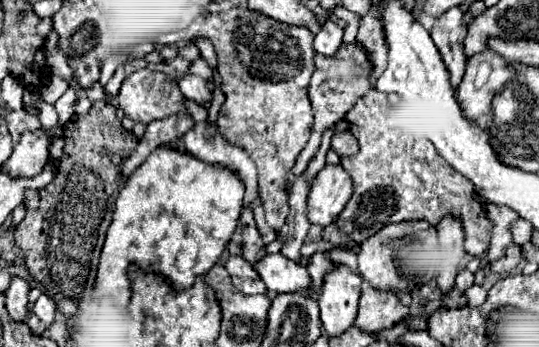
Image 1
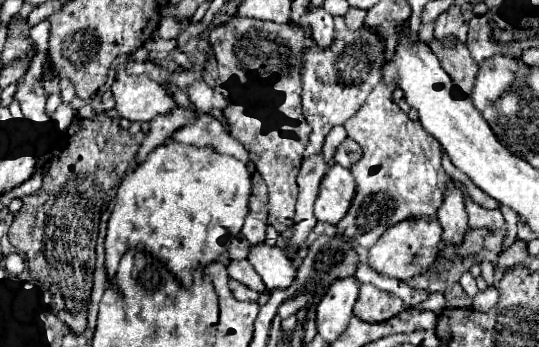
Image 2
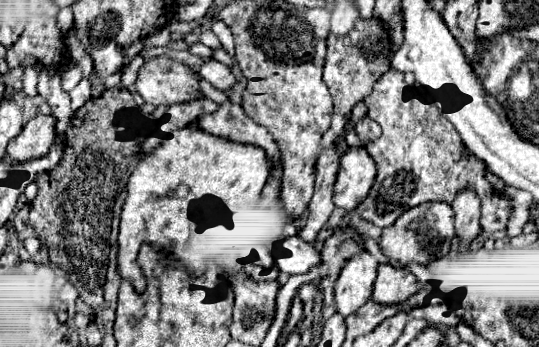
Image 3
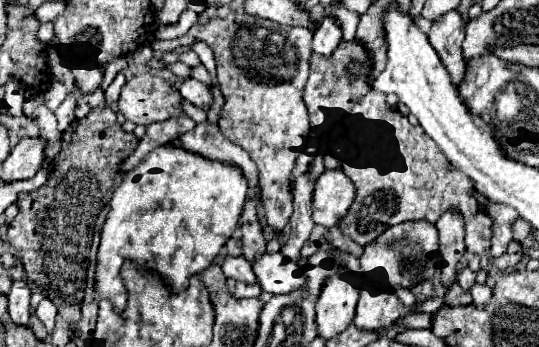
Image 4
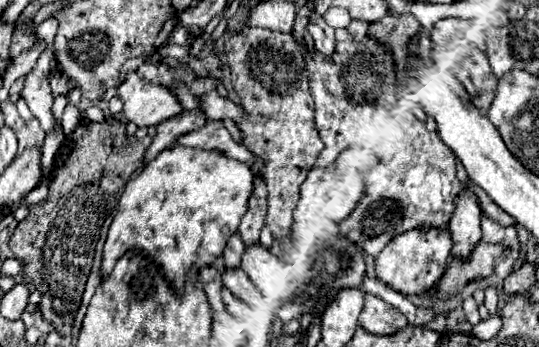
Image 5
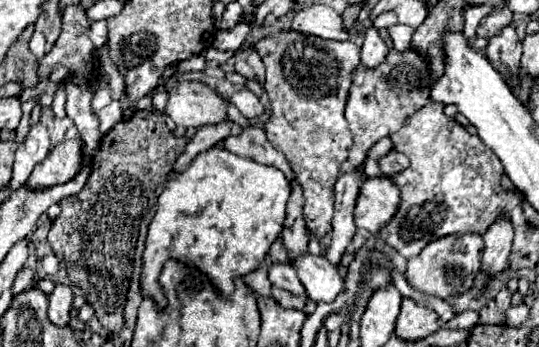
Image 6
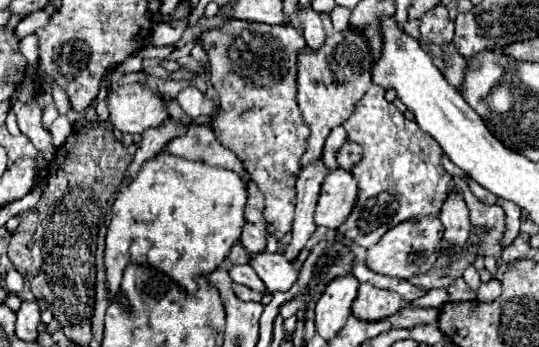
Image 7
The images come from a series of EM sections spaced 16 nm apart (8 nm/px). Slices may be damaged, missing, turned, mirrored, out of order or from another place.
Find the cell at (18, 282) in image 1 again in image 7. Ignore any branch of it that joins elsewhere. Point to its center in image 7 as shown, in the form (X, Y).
(28, 319)

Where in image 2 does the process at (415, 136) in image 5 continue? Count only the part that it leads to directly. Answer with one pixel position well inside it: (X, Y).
(401, 177)

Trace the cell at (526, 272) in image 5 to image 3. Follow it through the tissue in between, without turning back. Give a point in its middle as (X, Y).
(531, 232)

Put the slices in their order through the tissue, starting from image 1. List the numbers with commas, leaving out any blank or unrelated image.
1, 4, 3, 6, 7, 2, 5

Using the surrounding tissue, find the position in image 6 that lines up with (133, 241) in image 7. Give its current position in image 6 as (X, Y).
(177, 234)

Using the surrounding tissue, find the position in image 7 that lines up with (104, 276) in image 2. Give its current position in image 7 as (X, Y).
(108, 288)

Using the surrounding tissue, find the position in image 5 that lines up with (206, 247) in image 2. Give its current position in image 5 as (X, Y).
(200, 249)

